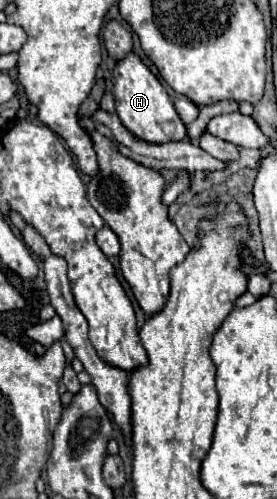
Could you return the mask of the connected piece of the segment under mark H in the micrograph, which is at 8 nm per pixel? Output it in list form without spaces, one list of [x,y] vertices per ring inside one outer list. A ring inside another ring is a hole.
[[[128,53],[124,59],[116,61],[112,71],[114,75],[114,97],[116,97],[116,115],[130,129],[138,139],[150,143],[166,143],[166,141],[182,141],[186,137],[186,125],[182,123],[180,115],[176,113],[168,91],[156,79],[156,75],[142,63],[136,53]],[[168,126],[170,130],[168,130]],[[172,128],[172,129],[171,129]],[[165,129],[165,130],[164,130]]]

